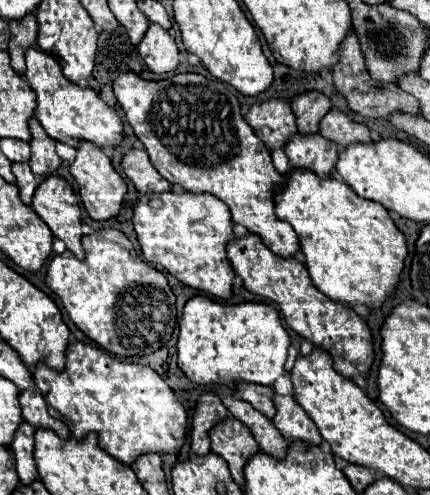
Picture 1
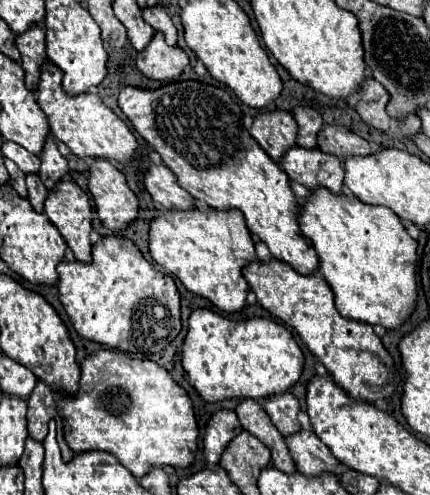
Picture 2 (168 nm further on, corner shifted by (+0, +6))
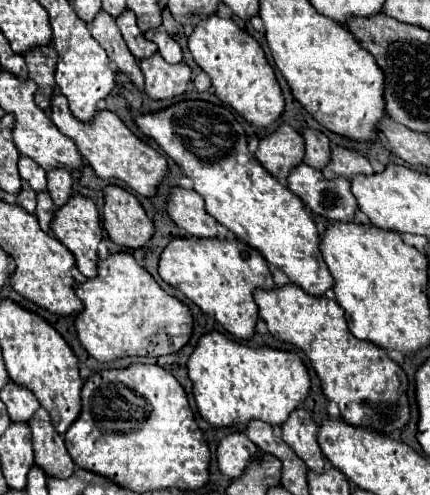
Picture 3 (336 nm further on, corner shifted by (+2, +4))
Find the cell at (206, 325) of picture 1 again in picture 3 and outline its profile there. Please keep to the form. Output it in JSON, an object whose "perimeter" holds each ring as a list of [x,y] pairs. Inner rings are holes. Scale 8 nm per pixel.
{"perimeter":[[[206,332],[194,352],[188,360],[188,378],[194,384],[194,400],[198,406],[198,412],[204,420],[208,420],[212,426],[232,426],[234,422],[248,422],[252,418],[264,420],[268,424],[282,424],[286,416],[304,402],[308,390],[310,390],[310,378],[304,362],[298,358],[292,350],[274,350],[270,346],[248,346],[246,342],[238,342],[228,338],[222,332]]]}

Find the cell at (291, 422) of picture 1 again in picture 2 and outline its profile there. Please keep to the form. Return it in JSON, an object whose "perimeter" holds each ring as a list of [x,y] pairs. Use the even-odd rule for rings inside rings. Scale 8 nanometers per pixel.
{"perimeter":[[[300,430],[298,434],[292,434],[286,438],[288,448],[292,452],[292,458],[296,462],[298,472],[314,478],[320,474],[334,474],[340,476],[338,472],[338,460],[332,456],[328,446],[308,430]]]}

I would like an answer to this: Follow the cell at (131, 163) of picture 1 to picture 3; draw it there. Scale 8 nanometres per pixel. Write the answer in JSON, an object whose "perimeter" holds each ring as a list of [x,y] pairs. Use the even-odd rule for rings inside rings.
{"perimeter":[[[180,186],[170,188],[166,212],[182,230],[186,230],[186,234],[200,238],[216,236],[216,220],[204,210],[204,200],[194,190]]]}

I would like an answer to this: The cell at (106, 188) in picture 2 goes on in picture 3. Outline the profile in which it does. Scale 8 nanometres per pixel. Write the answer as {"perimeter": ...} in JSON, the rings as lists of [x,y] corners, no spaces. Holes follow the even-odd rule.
{"perimeter":[[[110,184],[104,188],[104,228],[112,242],[122,248],[144,246],[152,232],[152,220],[128,190]]]}

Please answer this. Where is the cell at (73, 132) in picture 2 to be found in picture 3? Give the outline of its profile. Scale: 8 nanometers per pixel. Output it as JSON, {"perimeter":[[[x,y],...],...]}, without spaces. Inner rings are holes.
{"perimeter":[[[54,92],[50,100],[50,120],[64,136],[68,136],[76,144],[80,156],[92,166],[96,176],[118,178],[142,196],[156,194],[156,186],[168,170],[166,158],[150,148],[146,142],[142,142],[136,134],[132,134],[114,112],[98,110],[98,114],[90,122],[78,122],[68,110],[66,98],[60,92]]]}

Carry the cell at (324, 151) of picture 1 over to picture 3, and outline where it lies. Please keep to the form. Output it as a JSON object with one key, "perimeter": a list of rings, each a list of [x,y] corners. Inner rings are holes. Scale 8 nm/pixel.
{"perimeter":[[[298,164],[288,174],[288,188],[316,214],[328,218],[328,220],[354,220],[354,212],[358,208],[356,198],[350,192],[350,180],[344,176],[336,176],[336,180],[326,180],[324,174],[318,168],[312,168],[308,164]]]}

